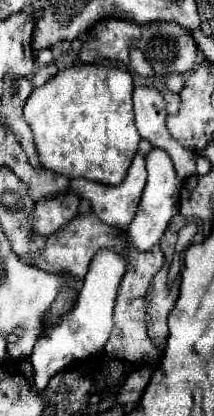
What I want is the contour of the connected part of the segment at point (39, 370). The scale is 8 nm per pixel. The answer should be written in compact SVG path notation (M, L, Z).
M106 249L98 251L94 257L88 275L84 279L84 287L80 289L76 305L56 323L50 331L44 331L34 345L34 353L30 357L32 363L32 377L36 391L42 393L48 387L48 381L66 369L72 369L88 359L94 359L104 353L104 345L112 331L112 309L118 285L126 271L126 261L118 253L110 253Z

